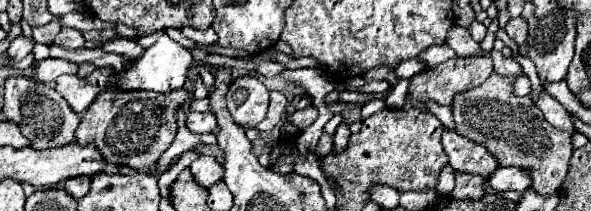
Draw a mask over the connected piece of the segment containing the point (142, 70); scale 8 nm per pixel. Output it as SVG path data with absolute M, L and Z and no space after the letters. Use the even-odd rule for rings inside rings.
M165 33L129 69L123 69L123 61L119 55L109 55L109 53L101 51L99 47L79 49L73 53L79 53L79 55L51 55L51 57L65 57L69 61L91 61L93 65L111 65L119 71L119 79L115 83L119 89L151 89L157 93L169 93L177 87L183 87L183 83L187 81L187 73L189 73L191 65L195 63L191 51L185 49L183 45L179 45L177 41L173 41L171 37L167 37ZM81 53L87 53L87 55L81 55Z

